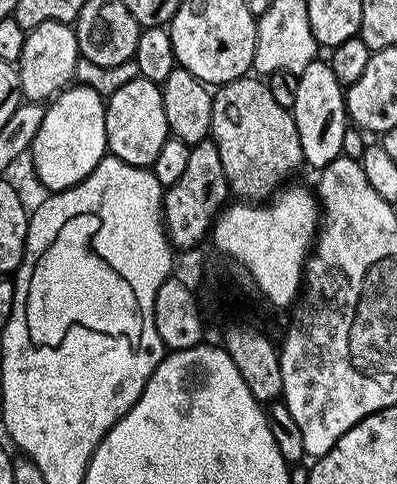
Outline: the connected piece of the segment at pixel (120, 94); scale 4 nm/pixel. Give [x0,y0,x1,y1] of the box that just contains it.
[104,75,170,168]

